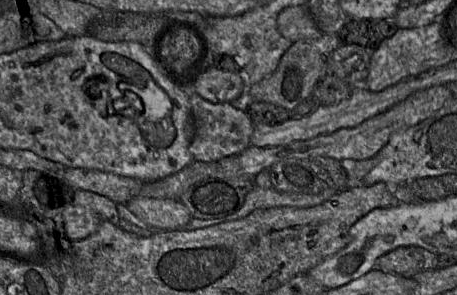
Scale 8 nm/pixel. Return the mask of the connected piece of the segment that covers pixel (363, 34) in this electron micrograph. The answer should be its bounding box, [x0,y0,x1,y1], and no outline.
[337,17,383,49]

